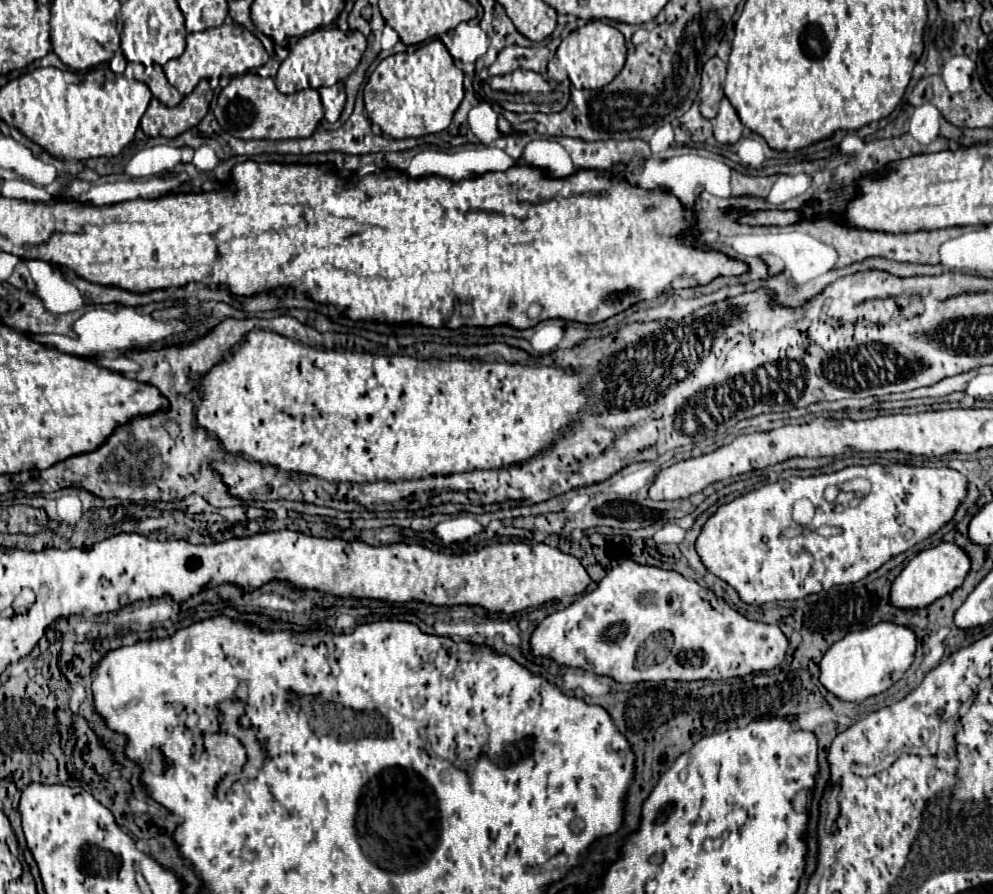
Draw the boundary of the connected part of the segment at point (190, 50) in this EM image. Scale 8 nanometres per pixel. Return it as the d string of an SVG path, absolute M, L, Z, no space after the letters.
M230 17L220 27L206 29L200 33L190 33L186 43L188 43L186 51L180 57L170 59L164 65L164 73L170 81L170 85L174 85L182 95L188 95L198 85L200 79L218 81L220 77L242 75L250 69L264 65L270 57L262 45L262 41L258 37L254 37L250 31L246 31L246 27L234 23Z

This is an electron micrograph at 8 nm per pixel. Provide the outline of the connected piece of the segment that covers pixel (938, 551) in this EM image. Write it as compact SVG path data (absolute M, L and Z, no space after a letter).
M940 543L932 549L926 549L918 553L894 579L888 595L888 603L898 609L924 609L936 599L952 593L958 589L964 581L964 577L970 571L970 559L968 555L954 543Z

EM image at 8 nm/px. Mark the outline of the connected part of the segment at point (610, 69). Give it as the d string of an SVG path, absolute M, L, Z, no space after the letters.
M588 21L584 27L572 31L556 50L555 56L547 65L549 78L558 82L568 78L576 89L602 89L608 85L624 67L626 61L626 41L624 35L602 23L602 21Z

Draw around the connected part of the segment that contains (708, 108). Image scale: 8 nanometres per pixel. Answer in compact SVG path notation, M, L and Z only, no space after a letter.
M712 57L701 72L701 87L698 92L699 108L706 119L718 113L718 103L724 97L722 81L727 74L727 65L720 57Z

